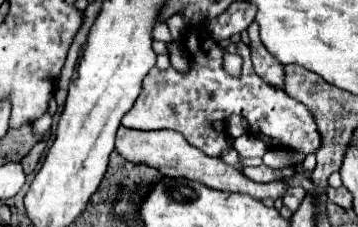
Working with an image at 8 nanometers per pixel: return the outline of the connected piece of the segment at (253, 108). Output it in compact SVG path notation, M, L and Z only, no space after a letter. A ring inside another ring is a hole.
M198 27L192 29L188 35L186 35L186 49L192 57L192 69L188 75L182 75L178 71L174 71L172 67L168 71L160 71L158 67L152 67L150 73L146 75L144 79L144 85L142 85L142 93L140 97L136 99L134 107L124 115L122 119L122 125L128 127L128 129L144 129L144 131L150 131L150 129L174 129L178 133L182 133L186 137L186 141L194 147L198 147L200 151L204 151L206 155L210 157L220 157L220 151L230 147L226 137L224 137L224 121L226 117L230 117L232 113L238 113L242 117L248 119L250 127L256 129L256 123L258 123L258 131L260 131L260 137L266 139L268 145L274 145L274 147L286 147L286 149L294 149L294 151L300 151L300 153L314 153L318 147L320 147L320 131L314 123L314 115L296 99L288 97L282 89L278 87L272 87L270 83L262 81L254 67L252 67L252 61L250 61L250 47L246 43L238 43L238 45L228 45L228 53L236 53L242 57L242 71L238 77L230 75L224 71L224 65L222 65L222 57L224 57L224 51L218 49L218 45L214 45L214 39L212 37L200 37L200 31Z

